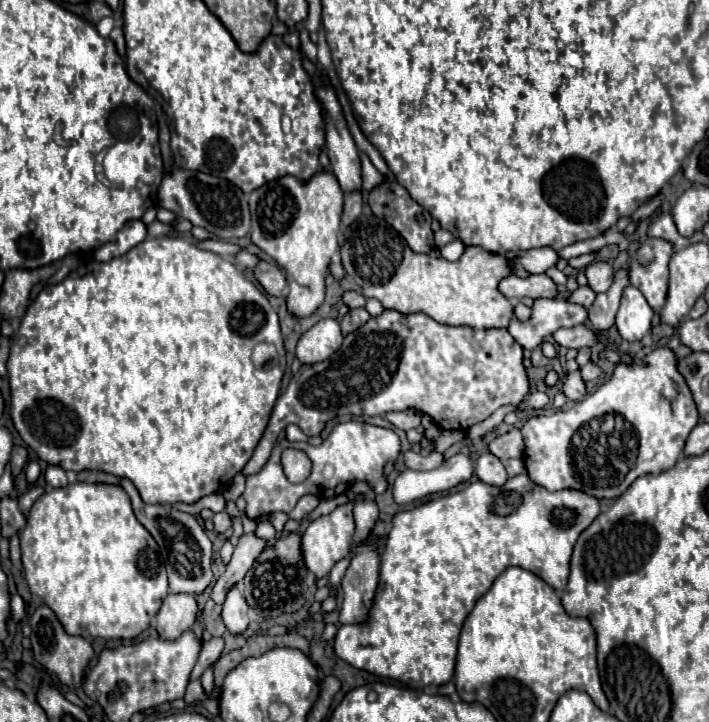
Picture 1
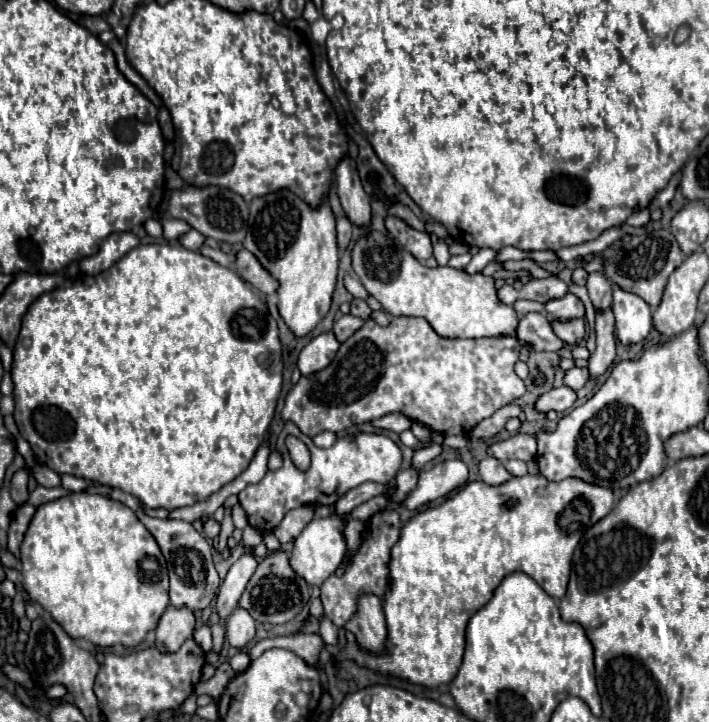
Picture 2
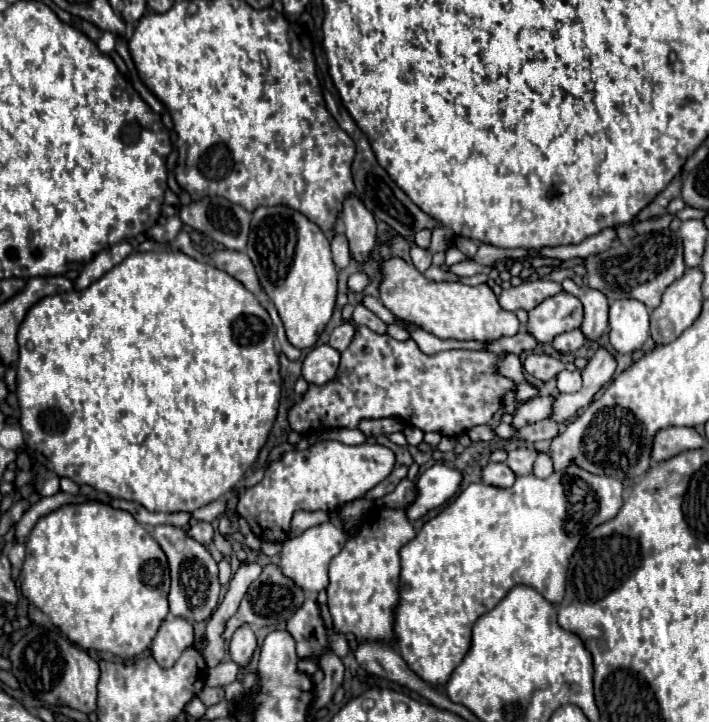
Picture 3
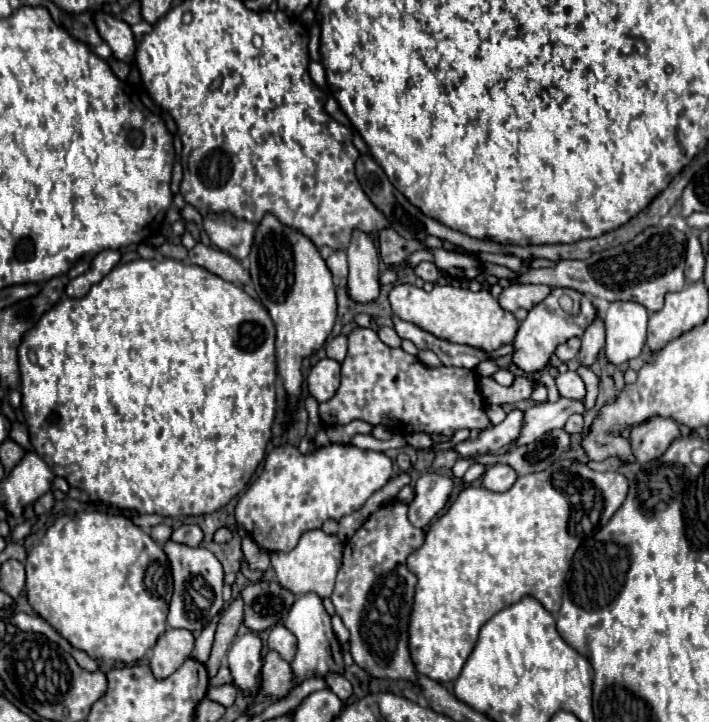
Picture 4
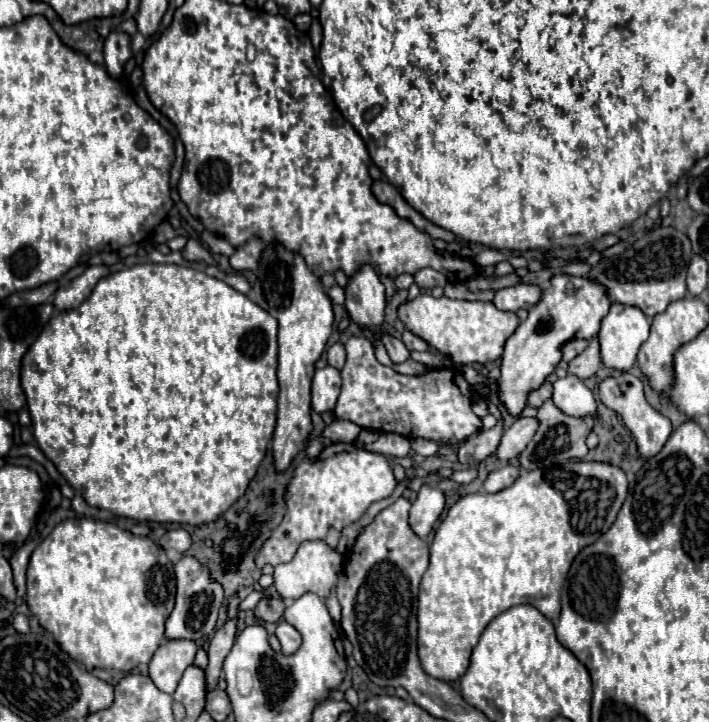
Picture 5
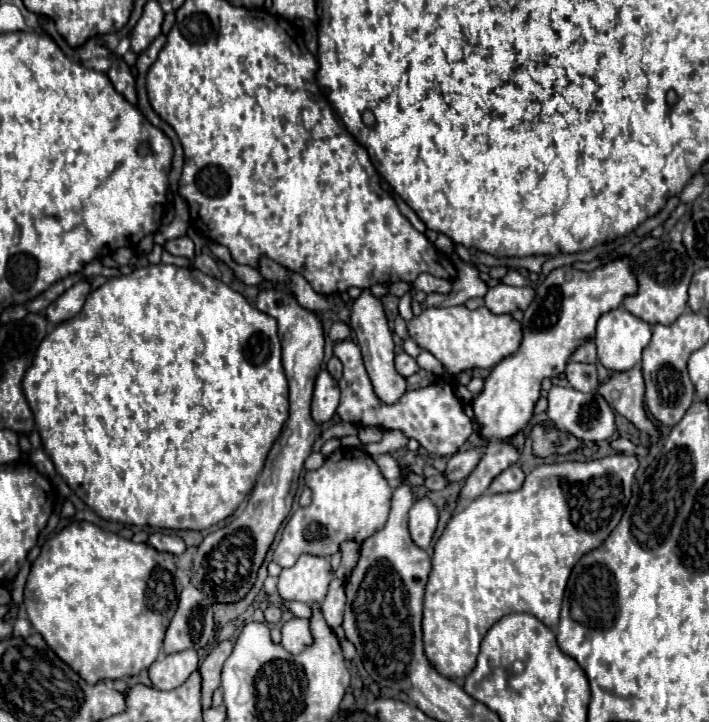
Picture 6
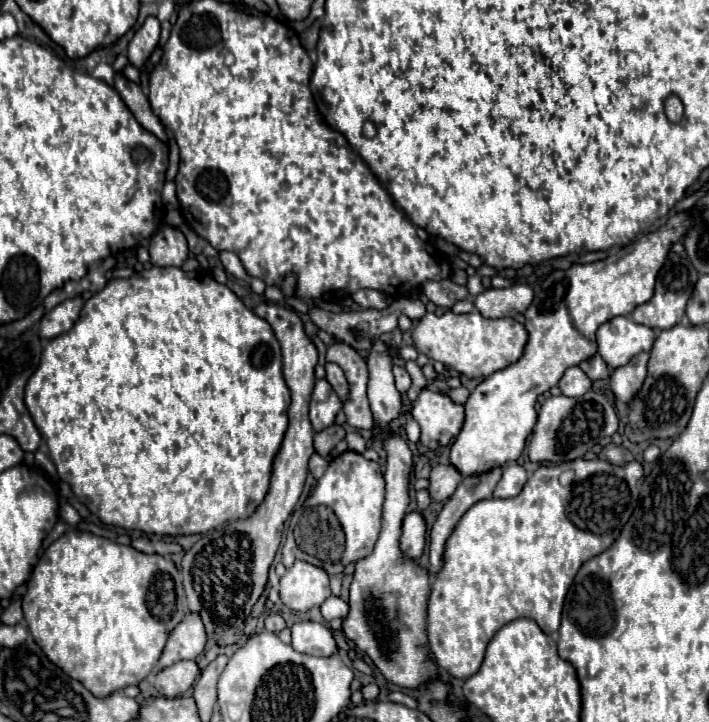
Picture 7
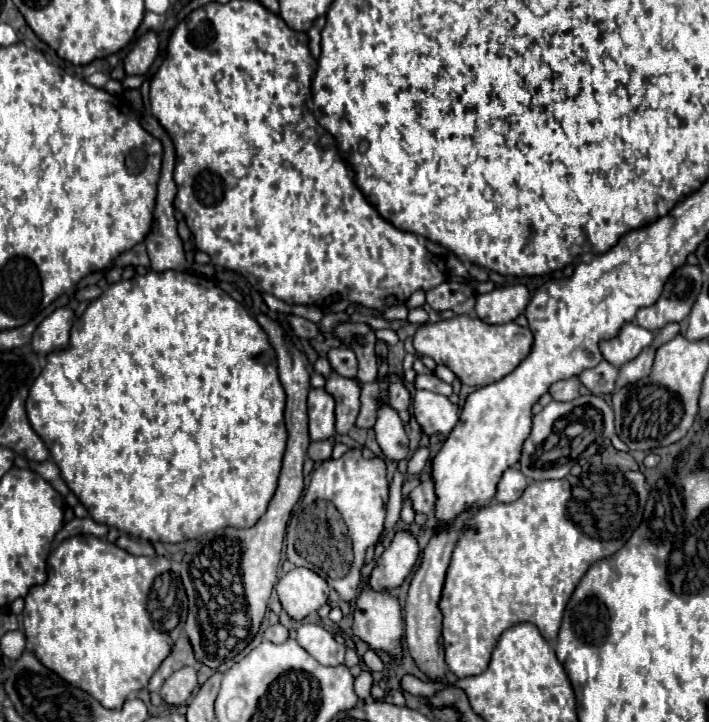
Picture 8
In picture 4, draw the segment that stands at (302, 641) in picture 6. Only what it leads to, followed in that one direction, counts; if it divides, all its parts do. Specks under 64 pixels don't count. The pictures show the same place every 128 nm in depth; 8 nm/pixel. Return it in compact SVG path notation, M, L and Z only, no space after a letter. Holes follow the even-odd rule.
M278 624L272 628L272 632L268 636L268 648L278 652L282 660L292 662L294 654L296 654L296 636L288 628Z

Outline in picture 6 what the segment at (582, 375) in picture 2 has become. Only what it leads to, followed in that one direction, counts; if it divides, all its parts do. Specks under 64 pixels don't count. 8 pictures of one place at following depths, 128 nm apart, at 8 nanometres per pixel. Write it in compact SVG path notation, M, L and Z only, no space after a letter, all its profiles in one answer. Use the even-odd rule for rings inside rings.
M554 384L550 388L550 392L548 392L548 412L546 414L560 430L566 430L566 432L574 434L582 442L602 442L602 440L608 440L608 438L612 438L612 434L616 430L614 412L608 406L608 402L600 394L596 394L596 392L584 394L584 392L574 390L572 386L556 386Z

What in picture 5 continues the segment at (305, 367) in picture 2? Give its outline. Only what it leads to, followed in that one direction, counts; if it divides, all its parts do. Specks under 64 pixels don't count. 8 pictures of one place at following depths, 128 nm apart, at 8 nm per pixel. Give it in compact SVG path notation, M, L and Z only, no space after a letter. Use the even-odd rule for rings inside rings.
M324 366L314 372L312 378L312 408L318 414L330 412L340 396L340 372L332 366Z

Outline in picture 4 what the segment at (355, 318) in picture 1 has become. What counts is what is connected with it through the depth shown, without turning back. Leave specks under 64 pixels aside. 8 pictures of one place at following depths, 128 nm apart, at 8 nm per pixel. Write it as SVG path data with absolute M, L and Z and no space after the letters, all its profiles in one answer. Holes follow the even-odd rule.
M338 334L336 338L332 338L326 344L326 354L328 354L328 358L342 362L346 358L346 348L348 348L348 338L344 334Z

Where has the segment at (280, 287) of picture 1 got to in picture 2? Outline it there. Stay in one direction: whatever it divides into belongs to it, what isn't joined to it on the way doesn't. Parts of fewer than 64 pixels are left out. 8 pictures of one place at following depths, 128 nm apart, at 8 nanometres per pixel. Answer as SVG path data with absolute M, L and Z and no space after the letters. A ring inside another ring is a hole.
M242 250L236 254L236 266L234 270L244 278L248 280L258 292L262 294L276 294L278 290L278 284L276 284L276 278L256 260L256 256L252 256L252 252L248 250Z

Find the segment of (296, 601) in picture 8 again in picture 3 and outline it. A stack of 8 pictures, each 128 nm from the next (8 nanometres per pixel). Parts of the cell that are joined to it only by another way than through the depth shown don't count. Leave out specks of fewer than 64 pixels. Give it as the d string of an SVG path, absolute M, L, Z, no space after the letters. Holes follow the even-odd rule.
M332 522L312 526L304 534L296 538L288 538L284 542L284 548L280 552L280 570L284 576L292 578L306 592L320 592L328 586L330 560L342 550L346 540L348 540L348 534L340 530L340 526L334 526Z

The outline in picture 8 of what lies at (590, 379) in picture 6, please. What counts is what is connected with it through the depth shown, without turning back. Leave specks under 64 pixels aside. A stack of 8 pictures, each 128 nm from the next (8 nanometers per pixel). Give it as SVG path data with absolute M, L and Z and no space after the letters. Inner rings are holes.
M574 376L574 378L568 378L568 380L560 380L560 382L556 382L556 384L550 388L550 394L552 394L552 398L558 400L558 402L570 402L570 400L574 400L576 396L580 396L578 384L580 384L580 380L578 380L576 376Z

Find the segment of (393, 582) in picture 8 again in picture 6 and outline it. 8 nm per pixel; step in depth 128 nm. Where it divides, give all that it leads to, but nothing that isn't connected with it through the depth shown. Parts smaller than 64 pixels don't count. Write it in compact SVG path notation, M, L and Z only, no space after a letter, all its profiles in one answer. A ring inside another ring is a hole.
M424 496L424 498L418 498L414 502L414 506L410 508L410 534L412 534L412 540L416 542L416 546L420 548L426 548L436 532L436 524L438 524L438 508L436 504Z

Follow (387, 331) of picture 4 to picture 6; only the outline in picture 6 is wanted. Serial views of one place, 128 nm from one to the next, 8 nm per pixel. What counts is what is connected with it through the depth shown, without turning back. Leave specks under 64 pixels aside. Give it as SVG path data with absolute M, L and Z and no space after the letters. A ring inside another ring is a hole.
M406 352L396 354L394 362L396 362L396 370L398 370L398 374L402 374L404 378L412 376L414 372L418 372L418 364L416 364L416 360L414 360L412 356L408 356Z

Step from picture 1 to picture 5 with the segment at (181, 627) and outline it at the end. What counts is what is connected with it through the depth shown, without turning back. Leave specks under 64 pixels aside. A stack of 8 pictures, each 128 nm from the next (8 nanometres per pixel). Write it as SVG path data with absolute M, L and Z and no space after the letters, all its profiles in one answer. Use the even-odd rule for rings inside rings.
M168 640L162 642L150 660L150 678L152 682L172 694L178 686L182 672L194 664L196 644L192 640Z

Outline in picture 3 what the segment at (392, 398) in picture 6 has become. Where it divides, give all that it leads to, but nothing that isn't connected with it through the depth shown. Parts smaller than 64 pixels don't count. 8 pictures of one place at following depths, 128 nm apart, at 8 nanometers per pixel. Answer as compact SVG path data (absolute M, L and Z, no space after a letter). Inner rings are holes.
M346 196L342 206L342 218L344 218L344 234L350 242L350 252L356 260L364 260L374 242L376 242L376 222L372 212L362 204L358 196Z

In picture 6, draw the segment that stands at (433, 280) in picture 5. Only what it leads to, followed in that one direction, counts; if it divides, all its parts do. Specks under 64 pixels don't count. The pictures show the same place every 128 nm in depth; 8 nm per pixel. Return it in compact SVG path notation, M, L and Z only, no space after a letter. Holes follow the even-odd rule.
M420 274L414 282L412 282L414 290L422 290L426 294L432 294L432 292L440 292L440 294L448 294L452 290L452 284L450 280L444 280L444 278L436 278L432 274Z

